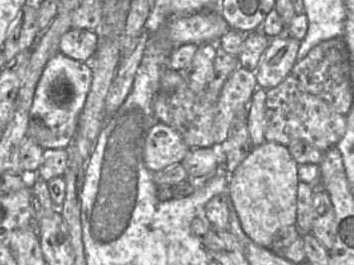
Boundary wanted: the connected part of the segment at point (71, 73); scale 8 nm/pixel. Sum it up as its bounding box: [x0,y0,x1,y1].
[28,52,92,149]

